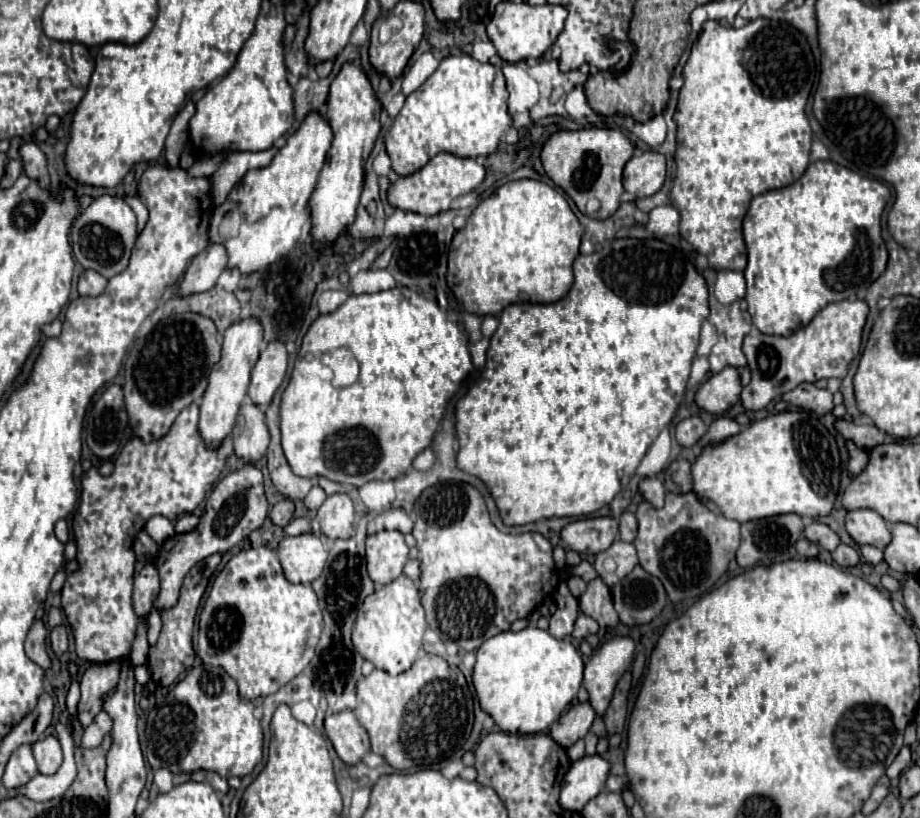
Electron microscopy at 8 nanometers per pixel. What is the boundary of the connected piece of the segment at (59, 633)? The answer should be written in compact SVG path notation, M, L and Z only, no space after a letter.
M63 625L51 629L51 647L55 655L63 655L67 651L67 631Z

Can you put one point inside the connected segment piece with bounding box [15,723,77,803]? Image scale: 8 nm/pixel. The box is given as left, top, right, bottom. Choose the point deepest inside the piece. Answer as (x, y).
(41, 788)

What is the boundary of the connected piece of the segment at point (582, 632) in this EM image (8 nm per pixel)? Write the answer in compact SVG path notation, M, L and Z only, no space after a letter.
M581 613L581 615L577 617L577 621L575 621L573 637L575 637L575 639L585 639L587 635L597 633L597 629L599 629L597 621L595 621L595 619L591 619L589 615L583 615L583 613Z

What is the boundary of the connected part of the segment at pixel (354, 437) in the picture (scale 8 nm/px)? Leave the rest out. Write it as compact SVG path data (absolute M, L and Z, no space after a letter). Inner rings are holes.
M393 287L379 293L349 295L333 313L319 315L303 337L289 385L281 395L281 443L289 467L299 477L323 475L337 483L361 487L373 479L397 479L417 453L433 441L437 425L459 383L474 370L469 363L469 341L463 331L447 319L437 301L423 297L409 287ZM347 347L359 361L359 379L345 389L333 387L331 367L321 363L321 355Z

